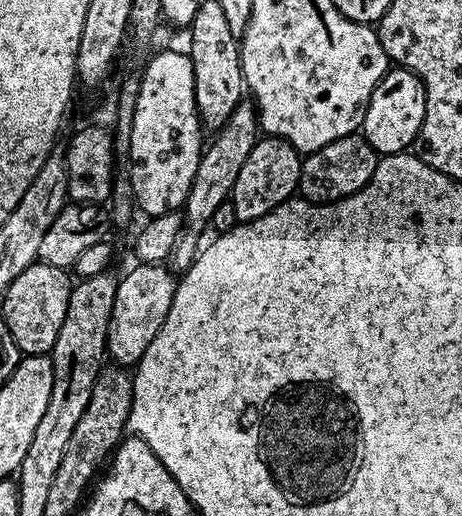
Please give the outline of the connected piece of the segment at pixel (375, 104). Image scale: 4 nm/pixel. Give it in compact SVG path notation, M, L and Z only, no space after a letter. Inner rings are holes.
M391 68L372 92L360 133L379 156L409 151L417 143L425 111L426 93L422 81L410 70Z

